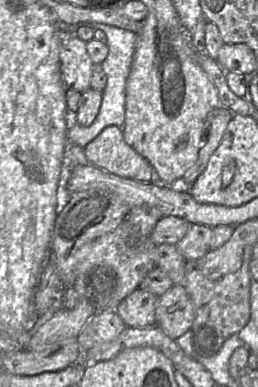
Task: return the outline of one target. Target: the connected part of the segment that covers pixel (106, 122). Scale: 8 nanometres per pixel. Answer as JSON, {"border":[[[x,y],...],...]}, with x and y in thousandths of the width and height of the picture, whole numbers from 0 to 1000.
{"border":[[[326,57],[329,67],[388,75],[411,90],[411,116],[419,119],[419,142],[388,165],[415,199],[407,230],[395,235],[395,264],[376,302],[341,328],[318,328],[298,320],[291,295],[267,289],[264,302],[264,364],[318,380],[322,385],[360,364],[407,331],[422,326],[457,326],[473,331],[484,315],[484,256],[488,212],[504,189],[516,142],[523,134],[531,88],[496,78],[453,72],[411,62],[357,62]]]}

